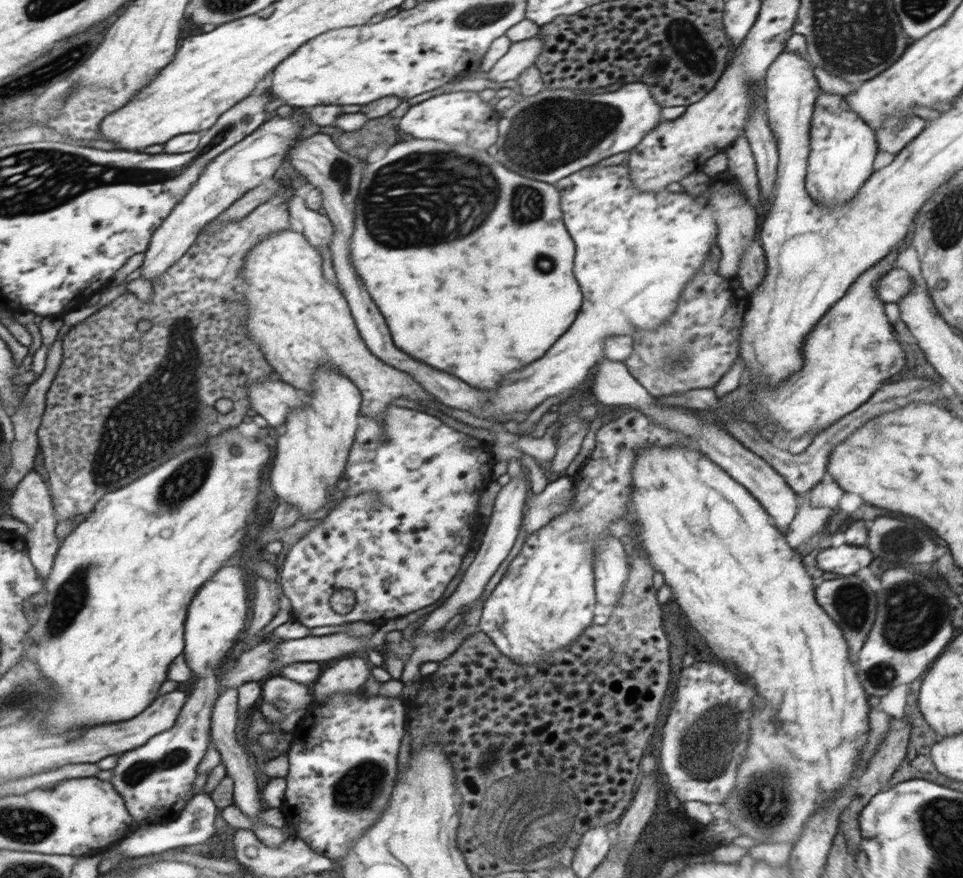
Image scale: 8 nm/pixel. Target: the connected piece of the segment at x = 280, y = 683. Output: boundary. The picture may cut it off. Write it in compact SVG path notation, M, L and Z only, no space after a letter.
M276 674L264 682L261 696L260 700L270 702L286 716L296 710L306 709L313 700L313 695L308 694L308 686Z

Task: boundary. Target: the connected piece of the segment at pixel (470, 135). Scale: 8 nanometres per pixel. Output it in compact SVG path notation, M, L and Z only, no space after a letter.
M466 90L442 93L412 105L402 120L399 119L400 128L414 138L430 138L446 144L467 144L478 150L486 150L500 136L498 131L502 113L494 105L484 102L478 93Z

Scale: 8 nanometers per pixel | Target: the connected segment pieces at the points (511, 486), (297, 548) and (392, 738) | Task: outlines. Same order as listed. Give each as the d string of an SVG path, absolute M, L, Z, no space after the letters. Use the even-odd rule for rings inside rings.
M523 469L523 472L520 473L520 478L511 478L509 483L502 487L502 490L496 497L493 513L483 536L483 543L474 561L470 564L461 581L457 584L456 590L442 604L442 607L438 607L433 613L424 618L424 624L419 628L419 632L436 632L453 624L460 618L458 611L461 611L463 606L468 604L472 605L481 597L491 576L498 570L500 564L508 558L508 554L512 552L514 542L518 538L518 530L520 530L520 523L523 519L522 510L524 510L526 494L528 494L526 479L529 474L527 469Z
M393 403L379 418L370 418L360 413L358 422L359 427L350 449L346 469L342 474L348 482L346 497L332 502L330 513L320 519L322 523L312 527L302 539L292 546L286 555L282 570L278 572L283 594L290 599L294 619L310 629L316 628L316 626L340 626L340 624L350 624L360 622L360 620L381 625L388 620L406 616L440 600L448 583L459 572L462 559L472 542L474 526L478 522L476 510L478 510L480 494L493 480L491 474L495 460L489 447L476 437L456 431L428 413L408 409L401 403ZM346 594L350 594L350 598L354 598L354 602L350 602L350 610L346 610L346 614L338 614L338 610L334 610L334 598L346 598Z
M337 692L334 698L316 704L316 708L322 708L322 712L314 712L316 718L304 716L301 720L302 724L316 722L316 726L302 730L302 736L296 742L292 741L286 752L289 757L289 771L286 775L288 786L285 790L286 798L279 810L284 815L286 828L294 832L294 837L304 840L312 851L340 860L355 846L358 834L364 834L370 824L380 818L394 792L398 775L398 750L406 725L405 706L401 698Z

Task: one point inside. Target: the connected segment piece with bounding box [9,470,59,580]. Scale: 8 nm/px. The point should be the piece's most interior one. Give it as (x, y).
(31, 502)

